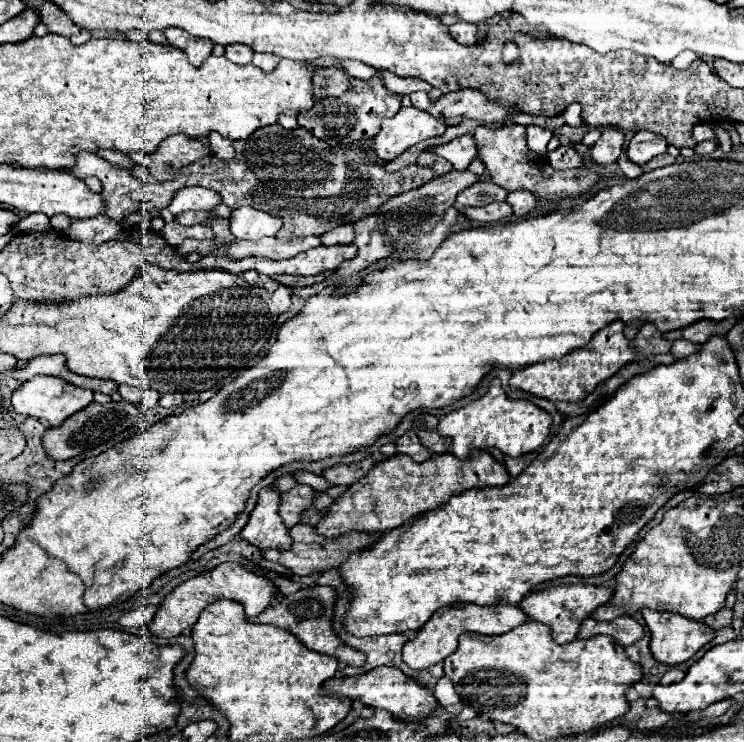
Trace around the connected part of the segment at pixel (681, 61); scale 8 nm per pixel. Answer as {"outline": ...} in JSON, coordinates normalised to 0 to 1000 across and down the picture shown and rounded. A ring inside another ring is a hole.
{"outline":[[[914,71],[902,84],[909,93],[923,93],[930,84],[937,78],[934,71]]]}

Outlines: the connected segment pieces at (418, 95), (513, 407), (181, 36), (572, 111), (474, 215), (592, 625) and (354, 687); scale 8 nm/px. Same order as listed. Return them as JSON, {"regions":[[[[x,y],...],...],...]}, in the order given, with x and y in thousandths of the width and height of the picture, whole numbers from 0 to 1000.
{"regions":[[[[621,120],[621,123],[594,128],[589,136],[578,136],[575,125],[559,123],[551,125],[551,136],[556,144],[570,147],[583,158],[597,158],[602,163],[602,171],[618,168],[624,160],[645,160],[661,166],[661,163],[675,163],[680,158],[696,155],[694,150],[683,150],[672,142],[664,142],[648,125],[640,125],[634,120]]],[[[667,513],[648,538],[640,538],[632,546],[602,557],[591,567],[589,584],[591,589],[602,589],[608,594],[608,613],[616,619],[626,619],[634,608],[653,608],[659,602],[672,605],[683,616],[699,616],[704,611],[720,608],[737,592],[739,573],[742,562],[734,554],[702,538],[683,538],[672,522],[672,513]]],[[[223,39],[220,47],[226,50],[228,61],[234,61],[237,66],[247,69],[253,82],[261,90],[269,90],[274,85],[274,80],[285,71],[285,55],[274,55],[274,53],[263,53],[255,44],[247,44],[245,39]]],[[[766,139],[758,150],[758,160],[763,168],[769,171],[780,171],[782,168],[782,158],[780,158],[780,150],[777,150],[777,139]]],[[[675,271],[675,274],[659,274],[659,276],[637,279],[637,282],[616,279],[616,284],[621,290],[626,290],[629,295],[637,295],[637,298],[645,298],[645,301],[669,301],[675,295],[688,292],[688,282],[685,282],[685,276],[680,276],[680,271]]],[[[844,829],[828,832],[825,837],[801,837],[790,832],[777,853],[777,861],[793,861],[798,856],[820,856],[825,858],[836,872],[844,872],[866,858],[866,848],[858,837],[852,837]]],[[[505,899],[505,902],[495,904],[495,907],[487,907],[487,910],[478,910],[478,912],[465,912],[460,918],[462,918],[460,926],[457,923],[454,926],[435,923],[435,929],[462,934],[473,945],[487,945],[495,953],[524,958],[532,969],[540,969],[540,972],[570,972],[589,950],[581,931],[565,926],[562,915],[543,910],[532,899]]]]}

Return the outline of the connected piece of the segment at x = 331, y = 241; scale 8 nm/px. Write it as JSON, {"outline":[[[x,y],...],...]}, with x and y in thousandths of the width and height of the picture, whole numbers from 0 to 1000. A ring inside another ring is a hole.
{"outline":[[[457,303],[457,306],[435,314],[430,322],[435,330],[452,330],[452,327],[468,330],[476,325],[476,306],[473,303]]]}

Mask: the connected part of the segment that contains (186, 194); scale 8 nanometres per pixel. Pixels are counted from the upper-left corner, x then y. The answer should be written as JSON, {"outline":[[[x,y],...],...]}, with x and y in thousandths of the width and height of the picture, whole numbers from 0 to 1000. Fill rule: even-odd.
{"outline":[[[253,252],[242,255],[228,274],[228,287],[242,290],[247,284],[285,284],[296,276],[296,263],[277,252]]]}

